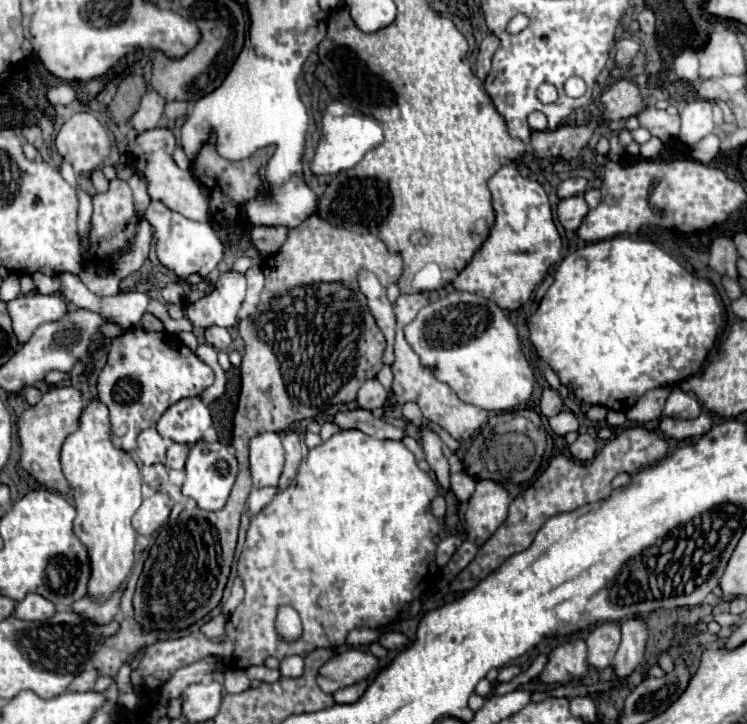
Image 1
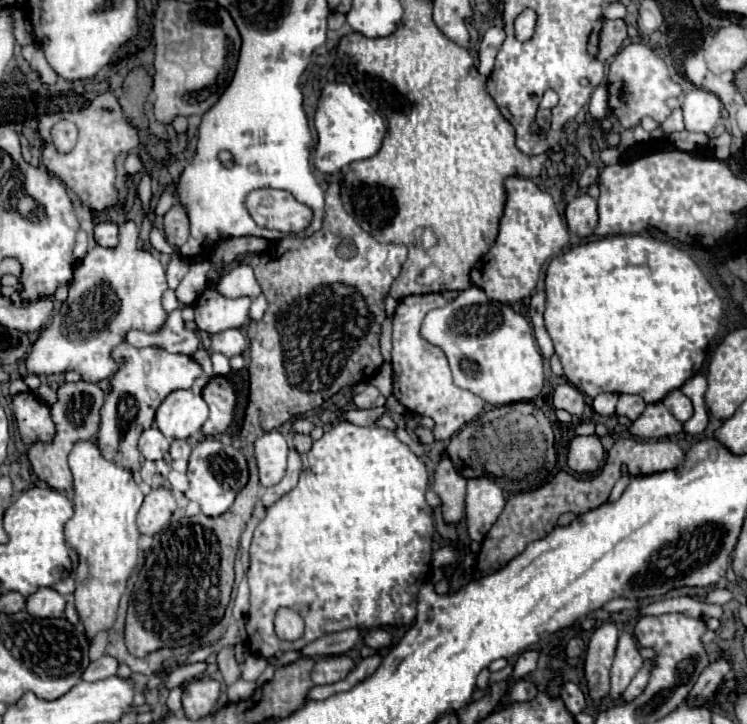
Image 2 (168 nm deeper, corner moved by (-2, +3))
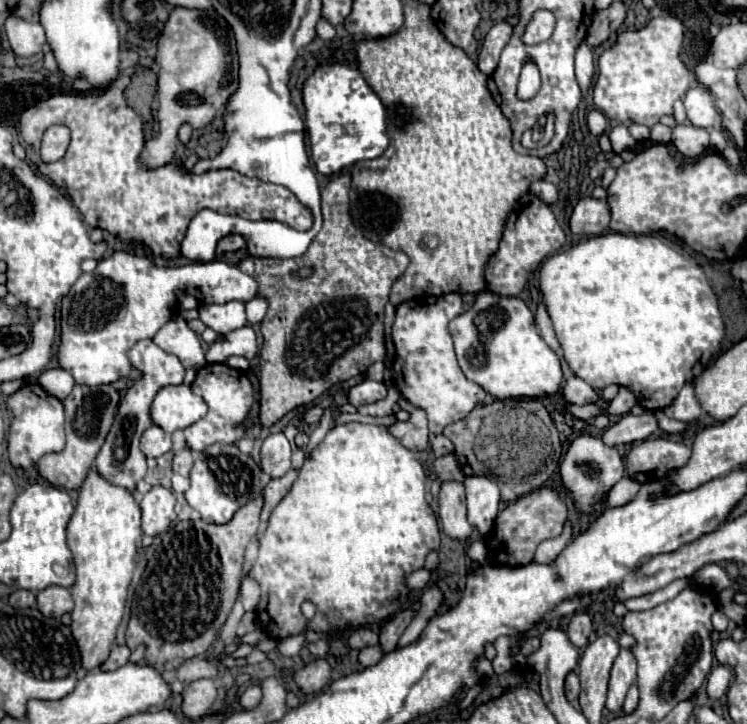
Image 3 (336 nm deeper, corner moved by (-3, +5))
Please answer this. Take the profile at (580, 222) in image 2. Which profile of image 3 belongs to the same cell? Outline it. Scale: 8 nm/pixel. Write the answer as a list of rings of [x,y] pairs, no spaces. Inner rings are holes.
[[[581,198],[571,214],[571,232],[573,234],[587,234],[597,236],[607,230],[611,220],[611,212],[605,200],[597,198]]]

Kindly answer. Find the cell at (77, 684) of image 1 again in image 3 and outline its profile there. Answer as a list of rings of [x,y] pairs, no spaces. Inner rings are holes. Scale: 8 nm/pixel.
[[[113,646],[111,648],[111,656],[107,658],[107,662],[101,666],[101,670],[117,670],[121,668],[123,664],[129,662],[129,656],[131,656],[131,650],[127,646]]]

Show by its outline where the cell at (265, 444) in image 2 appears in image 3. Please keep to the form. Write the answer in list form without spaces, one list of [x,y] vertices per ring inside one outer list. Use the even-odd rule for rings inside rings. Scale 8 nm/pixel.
[[[283,432],[269,434],[261,444],[261,468],[271,478],[281,478],[291,468],[291,446]]]

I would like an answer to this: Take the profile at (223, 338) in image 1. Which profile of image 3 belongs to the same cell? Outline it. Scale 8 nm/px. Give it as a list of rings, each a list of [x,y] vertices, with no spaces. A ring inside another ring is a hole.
[[[249,324],[237,328],[225,336],[219,336],[207,350],[207,362],[225,362],[229,356],[243,356],[249,362],[257,354],[257,336]]]

